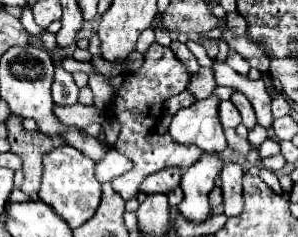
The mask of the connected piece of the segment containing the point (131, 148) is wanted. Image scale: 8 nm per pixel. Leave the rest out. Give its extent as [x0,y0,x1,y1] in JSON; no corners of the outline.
[107,43,203,201]

